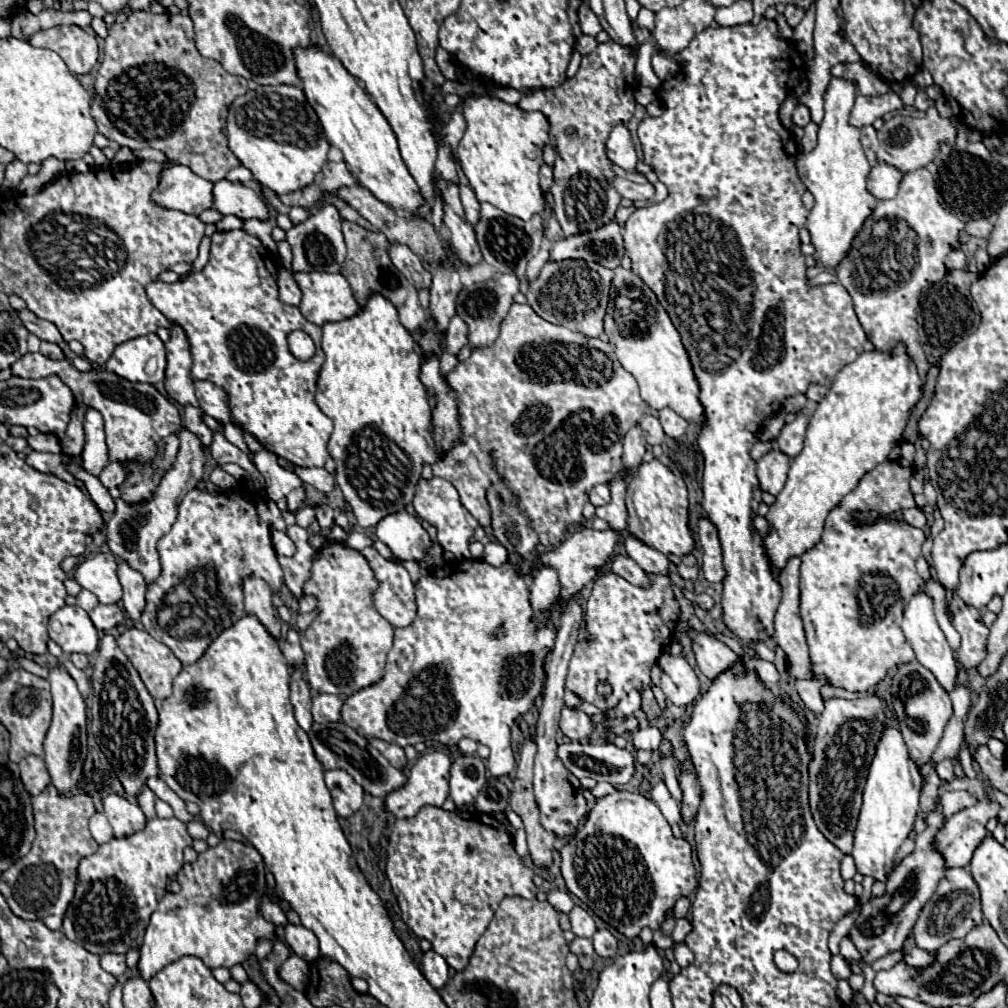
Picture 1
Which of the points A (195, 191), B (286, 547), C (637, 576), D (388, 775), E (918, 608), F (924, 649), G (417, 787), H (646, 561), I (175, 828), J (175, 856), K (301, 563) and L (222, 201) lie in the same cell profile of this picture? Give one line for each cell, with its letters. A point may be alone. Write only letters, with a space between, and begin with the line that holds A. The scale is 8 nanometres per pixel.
A
B
C
D
E F
G
H
I J
K
L

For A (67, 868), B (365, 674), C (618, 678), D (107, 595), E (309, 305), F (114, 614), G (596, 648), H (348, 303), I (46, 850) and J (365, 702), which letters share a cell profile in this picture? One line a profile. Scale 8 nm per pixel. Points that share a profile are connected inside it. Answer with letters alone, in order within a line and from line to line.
A I
B
C G
D
E H
F
J

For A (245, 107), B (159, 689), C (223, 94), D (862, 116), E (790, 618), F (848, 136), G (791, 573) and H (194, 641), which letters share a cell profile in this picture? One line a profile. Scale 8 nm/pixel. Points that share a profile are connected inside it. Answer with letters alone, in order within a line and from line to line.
A
B
C
D
E G
F
H

